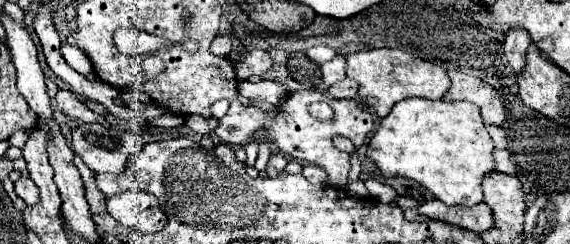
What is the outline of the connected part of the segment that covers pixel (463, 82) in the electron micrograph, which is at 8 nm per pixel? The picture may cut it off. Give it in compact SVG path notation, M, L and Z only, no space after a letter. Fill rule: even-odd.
M448 70L451 80L448 93L442 97L444 101L470 101L480 107L484 125L502 125L506 119L502 101L492 85L482 81L480 77L466 75L456 70Z

